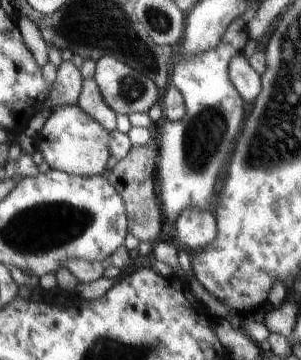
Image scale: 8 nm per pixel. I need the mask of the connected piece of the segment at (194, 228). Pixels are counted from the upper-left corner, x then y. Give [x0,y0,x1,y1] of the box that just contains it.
[175,210,217,253]

